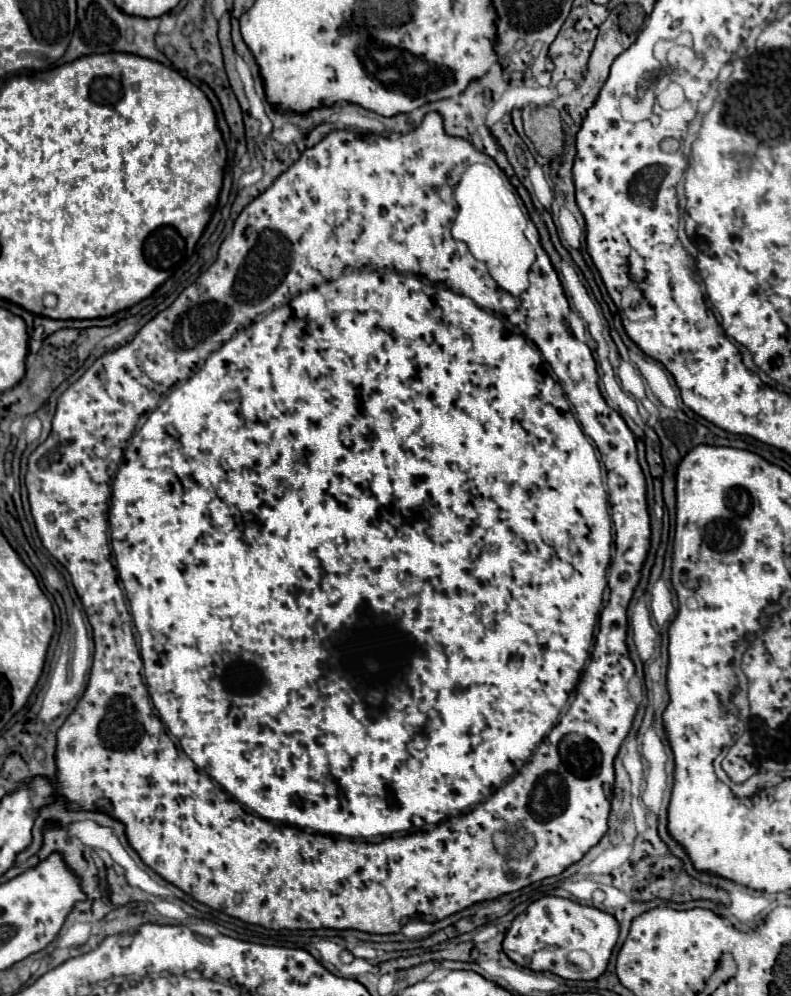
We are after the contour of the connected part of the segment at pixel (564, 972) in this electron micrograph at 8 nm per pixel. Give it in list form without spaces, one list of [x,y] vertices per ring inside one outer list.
[[[549,895],[515,917],[505,935],[503,951],[511,961],[533,971],[549,971],[563,979],[597,979],[607,969],[617,935],[619,923],[613,915]]]

